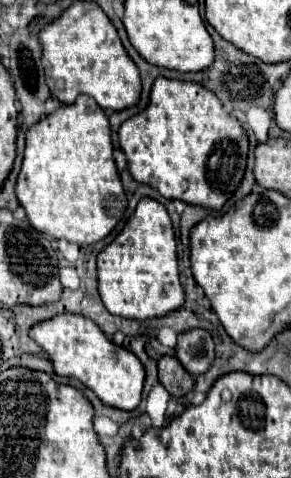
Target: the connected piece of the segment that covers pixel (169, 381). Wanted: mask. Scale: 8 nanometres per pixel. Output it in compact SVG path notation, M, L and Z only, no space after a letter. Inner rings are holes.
M162 356L158 360L158 378L176 398L186 396L194 386L194 376L184 370L176 356Z

